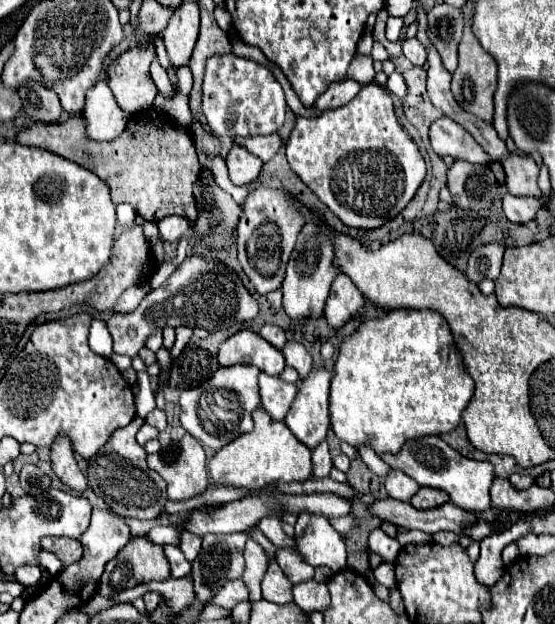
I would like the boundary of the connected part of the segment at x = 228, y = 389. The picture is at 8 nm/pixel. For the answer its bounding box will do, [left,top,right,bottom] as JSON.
[179,365,261,449]

